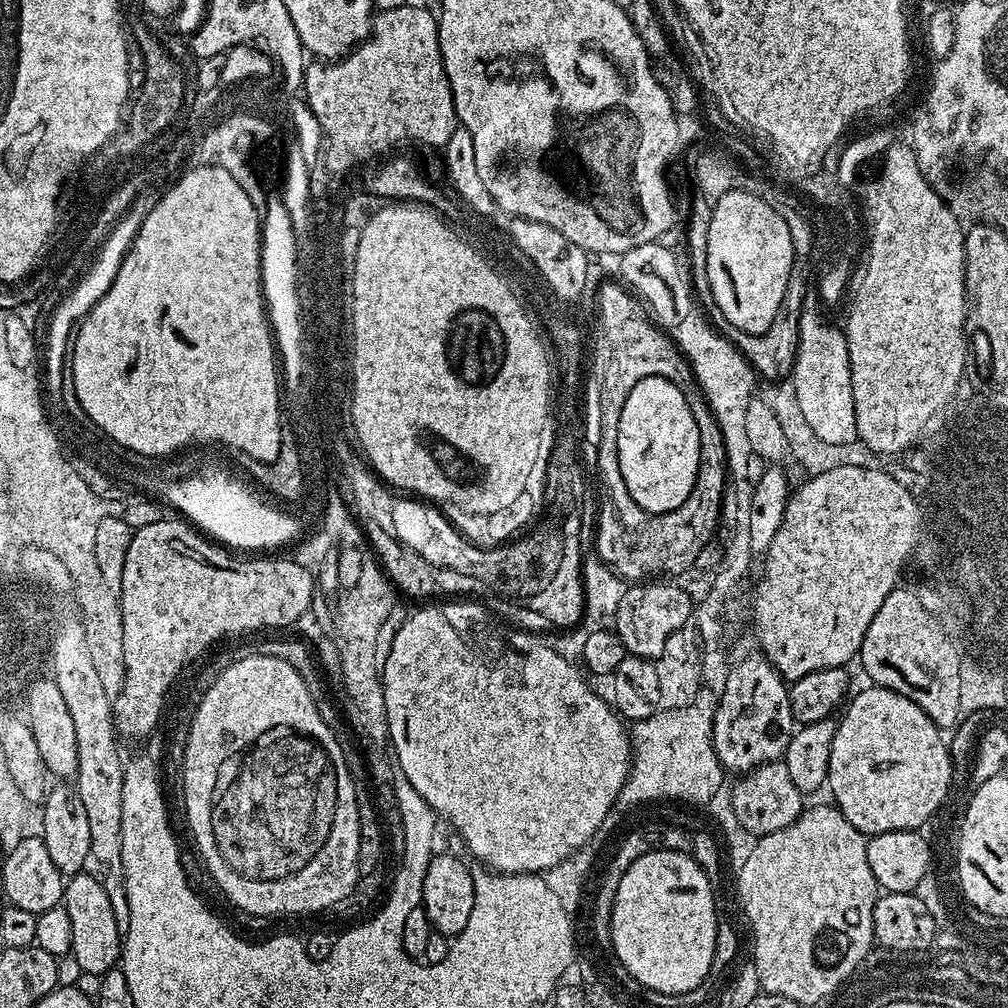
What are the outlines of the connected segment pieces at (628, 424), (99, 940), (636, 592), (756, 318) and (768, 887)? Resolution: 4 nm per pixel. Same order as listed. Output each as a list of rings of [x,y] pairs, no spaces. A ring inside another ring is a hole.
[[[647,376],[639,380],[630,390],[620,411],[616,445],[618,466],[622,470],[626,490],[643,512],[673,512],[682,506],[682,502],[686,502],[698,474],[700,443],[694,414],[690,414],[690,406],[686,406],[686,398],[678,386],[661,376]]]
[[[83,870],[71,877],[64,886],[62,907],[70,916],[72,939],[71,958],[76,959],[77,969],[86,974],[104,976],[122,960],[122,938],[118,934],[117,919],[109,895],[104,889],[104,881],[99,875]]]
[[[636,582],[628,586],[618,604],[614,631],[628,654],[655,661],[669,651],[668,639],[694,616],[694,603],[675,582]]]
[[[744,192],[717,195],[709,221],[712,240],[708,240],[708,272],[712,272],[716,300],[720,300],[720,308],[740,328],[748,328],[748,334],[762,336],[770,330],[772,312],[783,300],[781,293],[788,289],[790,270],[796,260],[790,230],[773,205]]]
[[[831,803],[828,804],[816,804],[813,808],[812,805],[805,807],[798,819],[790,822],[790,826],[786,826],[782,830],[774,830],[774,834],[759,837],[754,850],[750,853],[750,858],[746,861],[746,866],[743,866],[738,874],[740,900],[744,903],[744,912],[748,915],[749,922],[752,923],[752,932],[756,935],[756,961],[754,961],[754,967],[756,973],[760,975],[760,987],[765,993],[774,996],[785,996],[794,1002],[798,1002],[801,1006],[816,1003],[816,1005],[819,1005],[827,1000],[844,983],[845,978],[860,965],[862,958],[866,958],[866,954],[871,952],[874,947],[872,927],[874,926],[874,906],[878,899],[878,885],[874,874],[870,870],[870,862],[866,858],[868,840],[865,833],[858,831],[841,814],[839,808]]]

